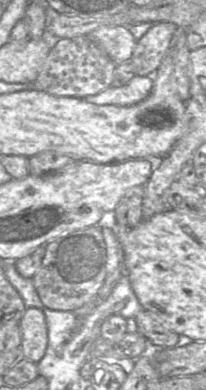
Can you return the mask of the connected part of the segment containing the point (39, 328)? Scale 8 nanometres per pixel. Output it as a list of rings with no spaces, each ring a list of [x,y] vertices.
[[[28,307],[19,321],[22,331],[23,358],[38,363],[45,355],[48,345],[48,328],[42,310]]]

